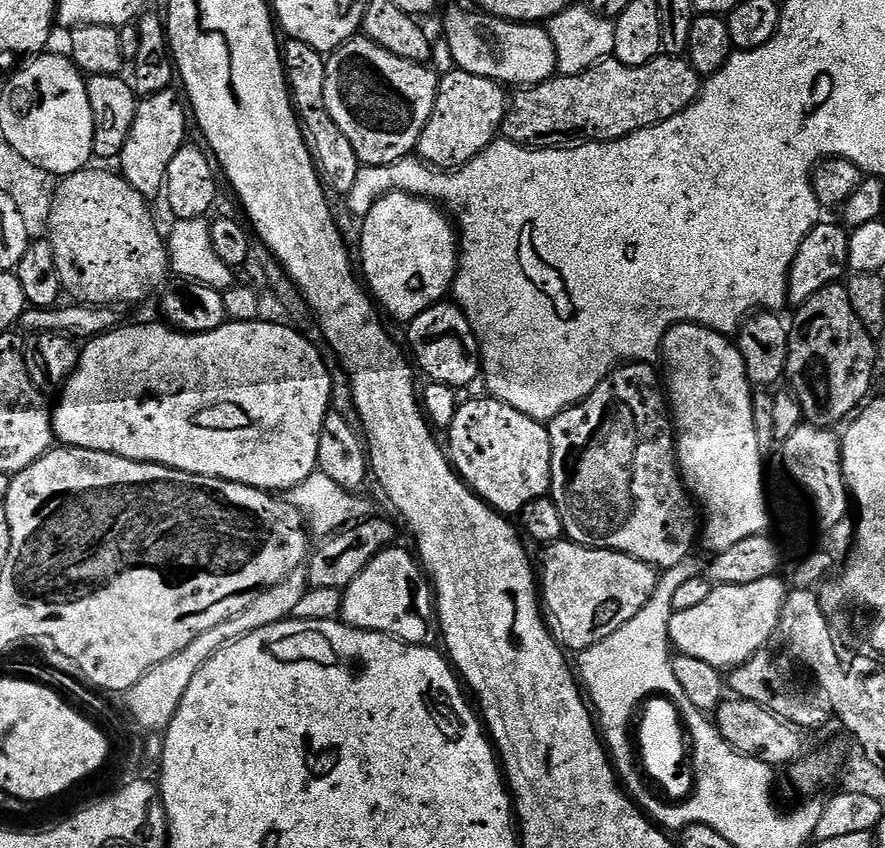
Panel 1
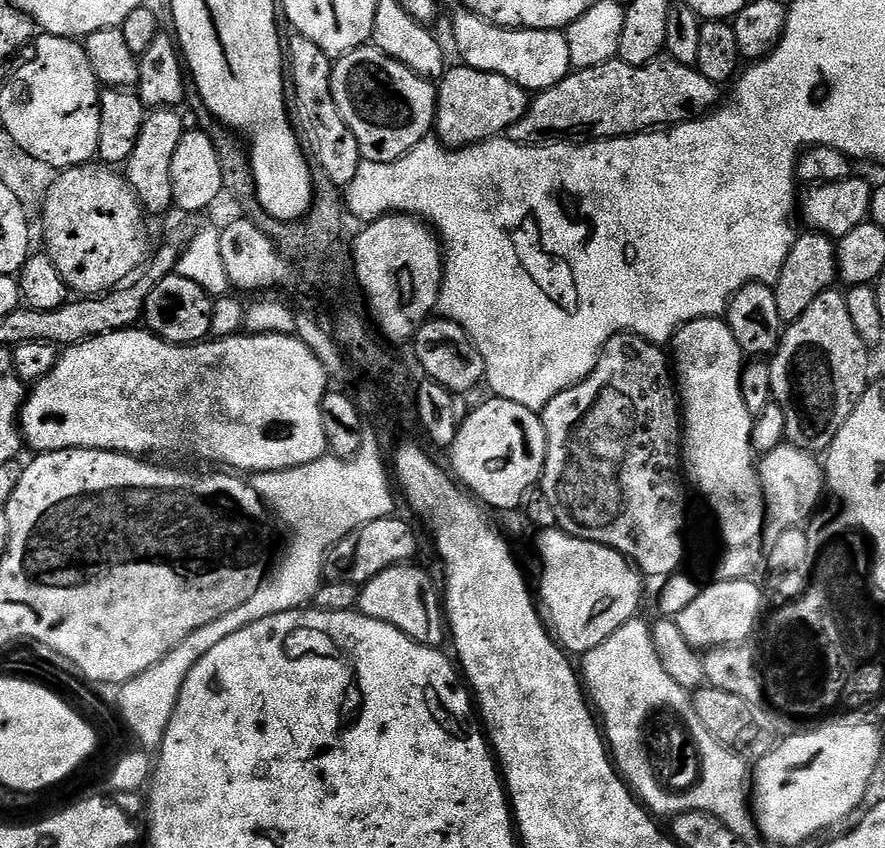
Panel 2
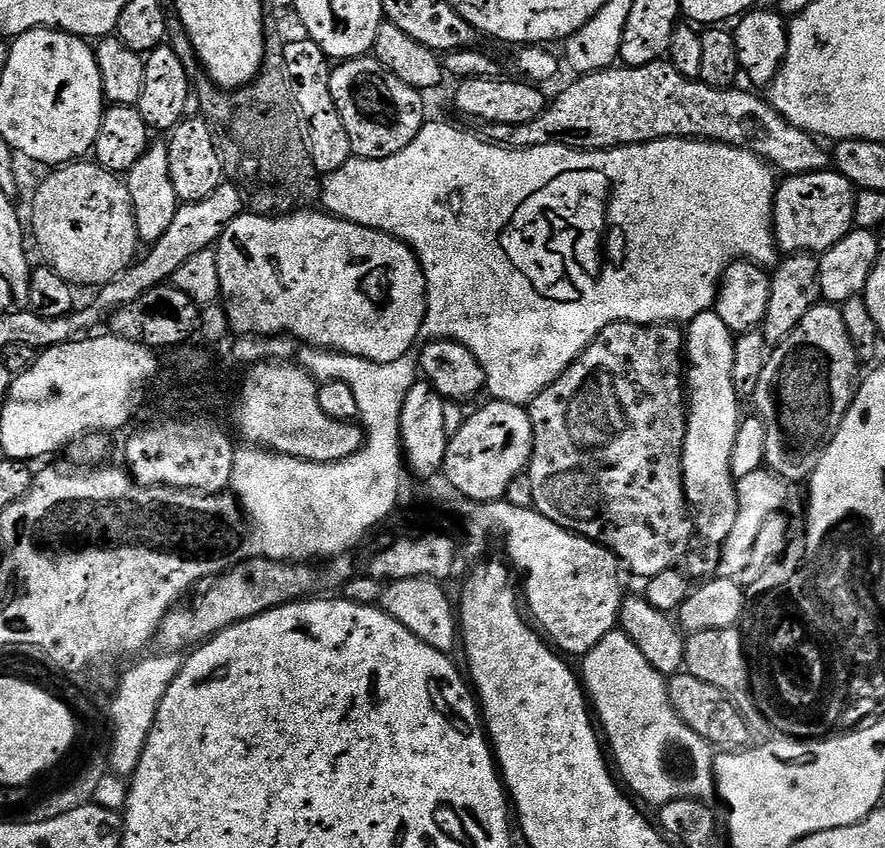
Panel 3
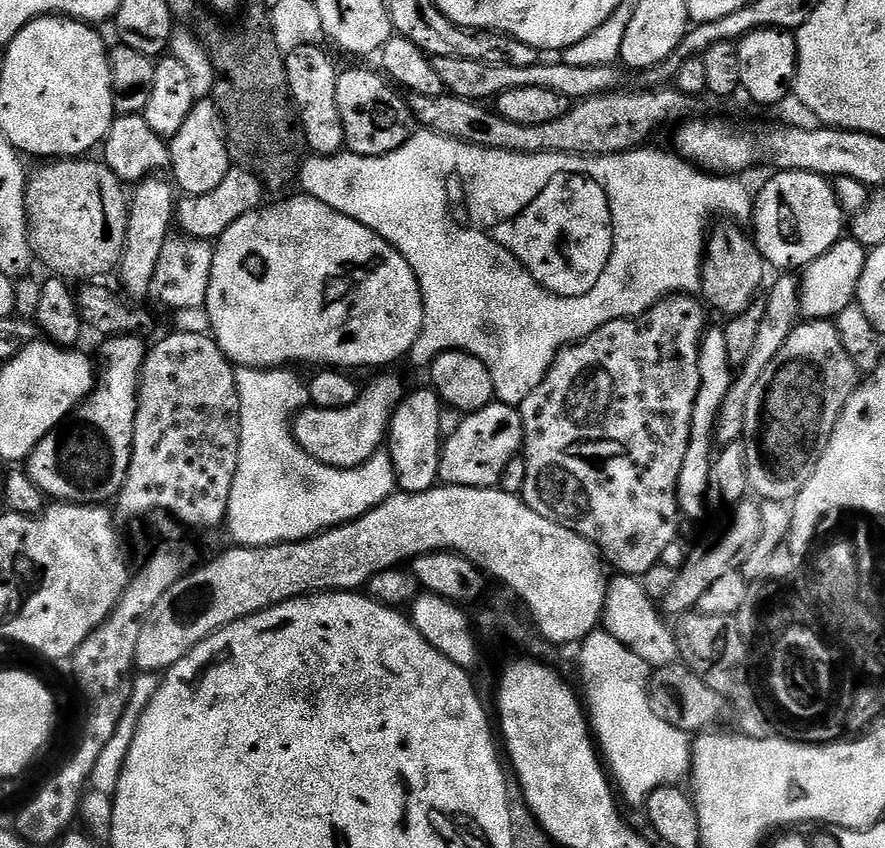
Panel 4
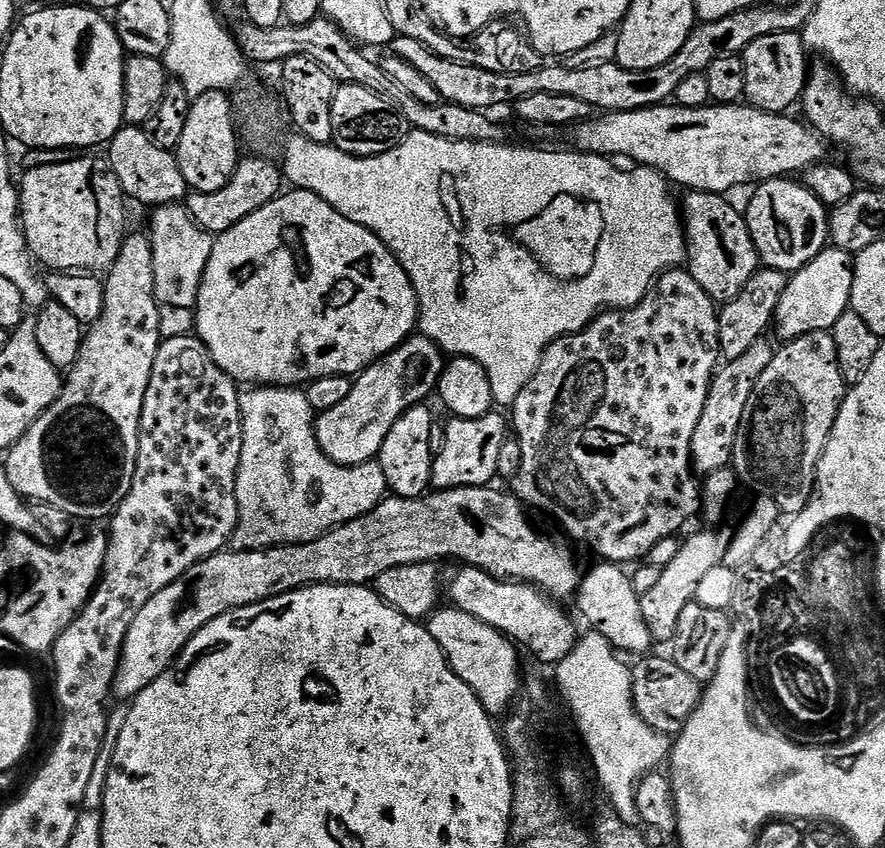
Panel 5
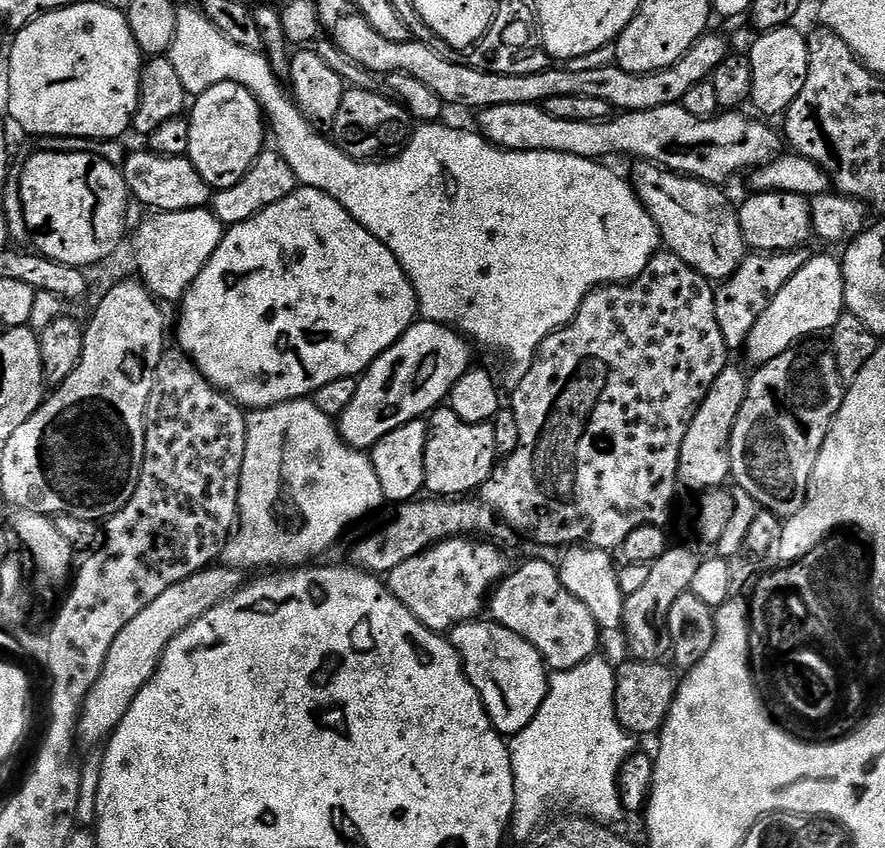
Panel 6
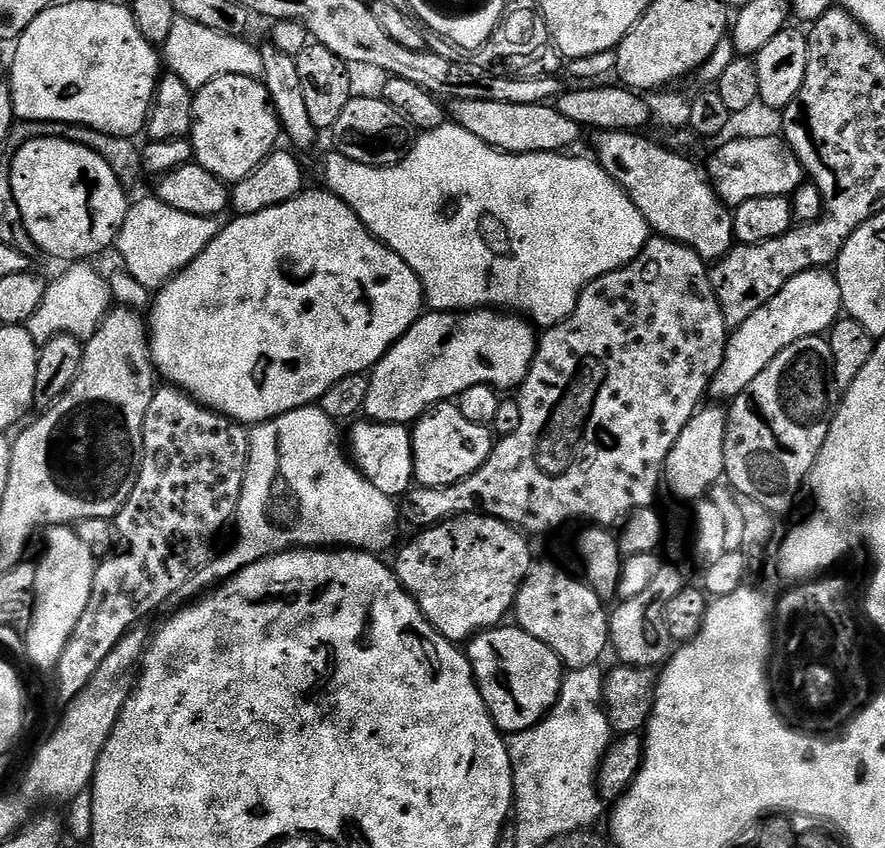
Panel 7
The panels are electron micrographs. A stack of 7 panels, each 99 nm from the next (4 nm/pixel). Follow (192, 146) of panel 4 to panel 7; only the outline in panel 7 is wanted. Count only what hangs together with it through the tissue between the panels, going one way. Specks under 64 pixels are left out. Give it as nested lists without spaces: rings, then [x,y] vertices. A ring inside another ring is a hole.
[[[226,74],[214,78],[195,93],[192,101],[194,118],[190,143],[195,163],[201,164],[229,186],[247,180],[273,152],[282,140],[280,120],[263,82],[255,76]]]

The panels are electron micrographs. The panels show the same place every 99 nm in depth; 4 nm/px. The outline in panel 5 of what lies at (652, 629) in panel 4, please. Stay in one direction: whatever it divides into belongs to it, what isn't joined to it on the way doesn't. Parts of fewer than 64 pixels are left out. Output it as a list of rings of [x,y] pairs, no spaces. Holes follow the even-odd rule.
[[[596,562],[589,572],[585,571],[581,575],[574,604],[580,607],[587,627],[609,640],[617,653],[629,652],[632,658],[640,658],[651,653],[654,647],[650,630],[642,618],[640,598],[632,585],[631,575],[621,565]]]

